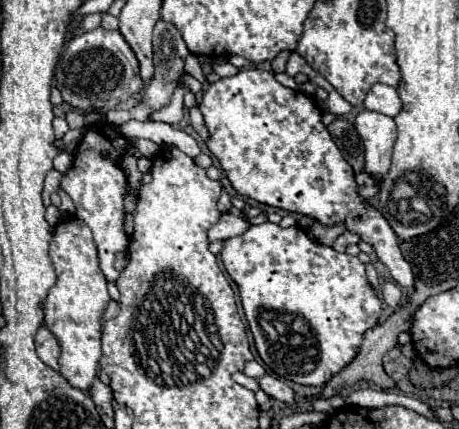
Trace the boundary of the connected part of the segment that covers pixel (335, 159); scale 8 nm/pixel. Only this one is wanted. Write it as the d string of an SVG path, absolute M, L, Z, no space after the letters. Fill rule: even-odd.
M252 67L238 71L234 77L210 83L204 89L198 107L202 111L204 125L210 133L210 137L206 139L206 147L220 161L224 175L240 197L250 197L270 207L308 215L322 225L344 223L350 233L356 233L362 241L374 247L378 259L390 269L390 275L400 287L412 287L412 269L402 257L396 233L382 217L382 213L374 209L374 205L366 203L358 193L354 171L332 141L328 129L324 127L322 109L314 103L312 97L280 85L272 73Z

